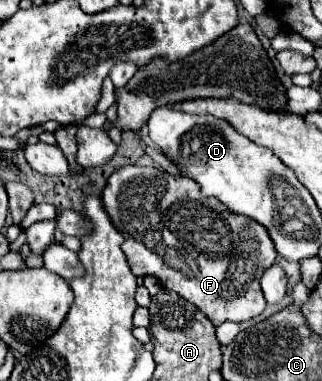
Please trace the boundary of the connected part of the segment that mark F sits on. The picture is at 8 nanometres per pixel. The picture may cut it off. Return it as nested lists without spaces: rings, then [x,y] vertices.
[[[120,167],[108,177],[102,201],[114,221],[114,227],[126,239],[122,251],[126,253],[128,265],[136,277],[152,275],[160,279],[166,289],[176,291],[186,301],[192,301],[216,327],[224,321],[244,323],[264,311],[266,301],[260,291],[260,277],[274,265],[276,259],[274,243],[270,243],[266,227],[254,223],[254,219],[228,213],[228,209],[214,197],[202,197],[198,183],[192,179],[172,177],[156,167]]]

